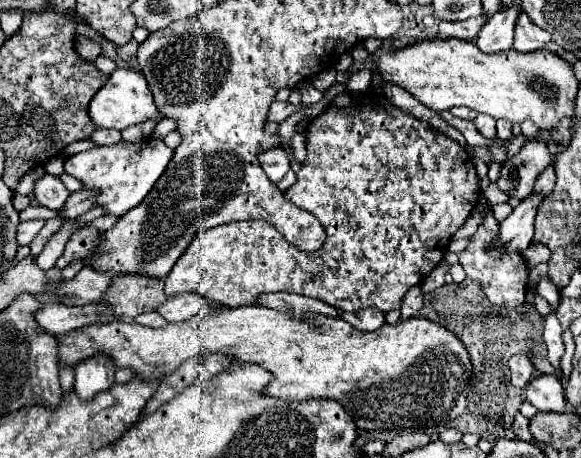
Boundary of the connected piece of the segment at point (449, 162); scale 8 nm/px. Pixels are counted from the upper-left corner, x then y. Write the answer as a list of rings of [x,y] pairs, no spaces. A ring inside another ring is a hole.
[[[343,94],[343,96],[337,96],[337,100],[333,100],[329,104],[329,108],[321,116],[311,120],[311,124],[307,126],[307,158],[303,162],[303,168],[297,172],[297,184],[293,184],[283,196],[287,196],[287,200],[291,200],[295,206],[311,212],[315,218],[321,220],[323,230],[327,232],[327,240],[325,240],[323,248],[319,248],[319,252],[303,252],[301,248],[295,248],[293,244],[287,244],[287,240],[283,240],[283,236],[279,236],[277,228],[271,228],[271,224],[267,224],[265,220],[261,220],[261,222],[259,220],[249,220],[249,222],[221,224],[221,226],[215,226],[211,230],[199,232],[193,238],[189,248],[175,262],[173,270],[167,274],[167,278],[165,278],[165,294],[175,296],[175,294],[183,294],[183,292],[199,292],[205,300],[219,302],[219,304],[235,308],[235,306],[243,306],[243,304],[255,304],[257,296],[261,292],[281,292],[283,290],[283,292],[297,292],[297,294],[303,294],[303,296],[319,298],[325,304],[331,304],[331,306],[335,306],[339,310],[357,312],[361,308],[373,306],[373,308],[379,308],[381,312],[389,312],[393,308],[399,308],[401,298],[405,296],[405,292],[411,286],[419,284],[443,260],[443,256],[447,252],[447,246],[451,242],[451,236],[463,226],[463,222],[469,218],[471,210],[477,206],[481,190],[479,190],[479,180],[477,180],[471,156],[455,140],[451,140],[443,132],[431,128],[427,122],[417,120],[413,114],[407,114],[407,112],[399,110],[383,94],[373,94],[373,96],[349,96],[349,94]]]

